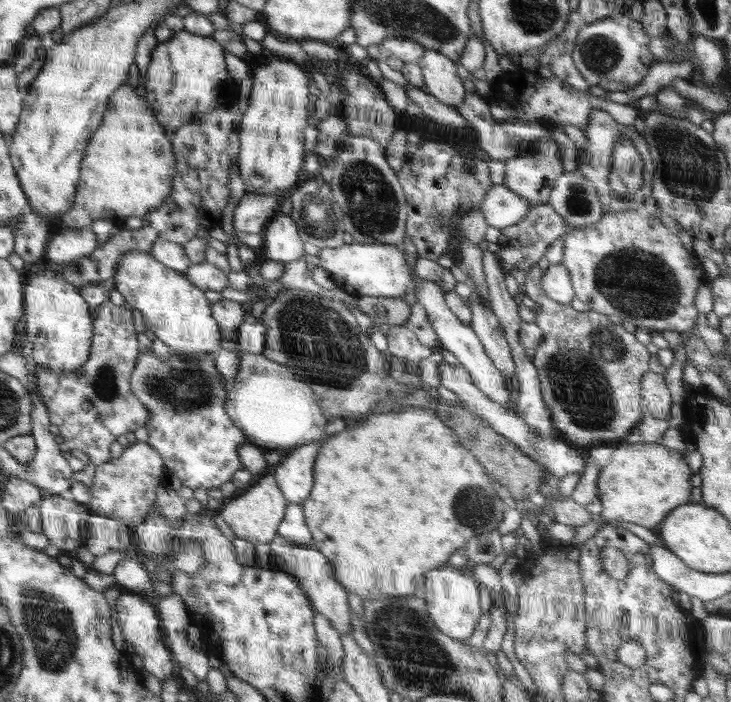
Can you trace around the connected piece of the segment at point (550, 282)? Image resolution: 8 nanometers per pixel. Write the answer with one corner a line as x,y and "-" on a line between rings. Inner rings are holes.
564,263
550,265
542,275
542,288
550,300
568,305
575,299
570,273

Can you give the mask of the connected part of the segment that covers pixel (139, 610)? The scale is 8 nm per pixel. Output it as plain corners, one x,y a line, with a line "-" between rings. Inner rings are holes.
122,590
112,609
113,614
116,614
120,628
122,628
122,636
124,636
125,642
130,642
135,648
135,654
142,658
142,671
150,672
161,682
168,678
171,679
175,661
170,649
166,647
164,629
161,626
156,606
140,595

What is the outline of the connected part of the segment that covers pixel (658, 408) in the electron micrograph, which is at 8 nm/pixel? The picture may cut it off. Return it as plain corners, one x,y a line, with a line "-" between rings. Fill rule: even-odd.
646,372
641,382
642,406
645,415
668,420
671,417
672,393
668,390
664,375

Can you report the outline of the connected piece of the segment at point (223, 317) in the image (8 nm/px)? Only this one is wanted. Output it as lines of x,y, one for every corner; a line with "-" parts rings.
221,299
210,306
212,318
218,324
220,340
236,341
238,327
244,321
245,312
238,302

